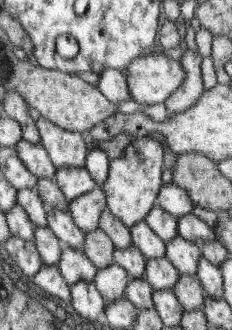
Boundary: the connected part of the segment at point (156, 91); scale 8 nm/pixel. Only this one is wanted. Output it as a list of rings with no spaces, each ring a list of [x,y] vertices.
[[[162,53],[135,59],[124,73],[133,100],[148,105],[165,102],[181,87],[186,76],[179,60]]]

